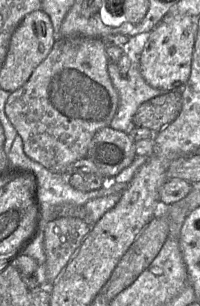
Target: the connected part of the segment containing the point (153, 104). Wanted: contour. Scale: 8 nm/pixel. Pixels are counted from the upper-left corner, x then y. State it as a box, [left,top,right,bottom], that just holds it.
[133,90,183,132]

